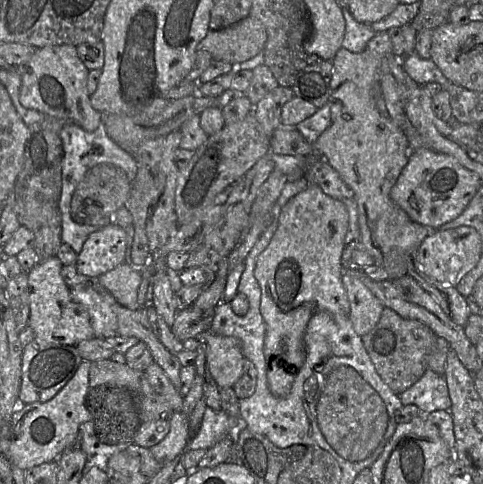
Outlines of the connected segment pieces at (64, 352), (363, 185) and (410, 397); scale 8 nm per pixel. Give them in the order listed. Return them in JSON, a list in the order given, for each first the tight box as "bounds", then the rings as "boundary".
[{"bounds":[19,338,83,404],"boundary":[[[39,338],[25,341],[19,401],[24,404],[49,401],[74,376],[83,360],[76,344],[49,343]]]},{"bounds":[269,31,430,280],"boundary":[[[387,31],[377,32],[367,43],[364,51],[360,53],[352,53],[341,47],[331,60],[330,100],[340,101],[343,105],[342,114],[348,113],[351,118],[349,120],[345,120],[342,116],[337,118],[314,143],[307,142],[296,127],[280,126],[271,134],[269,148],[269,153],[278,155],[306,157],[321,155],[337,171],[344,183],[352,190],[353,198],[357,203],[360,228],[359,247],[373,257],[374,265],[383,267],[387,271],[388,280],[407,275],[408,259],[415,256],[420,244],[430,234],[427,227],[413,222],[407,213],[390,198],[390,191],[407,165],[409,156],[407,138],[395,123],[380,114],[373,98],[373,86],[379,81],[381,60],[391,53],[392,44]]]},{"bounds":[399,369,451,414],"boundary":[[[427,369],[411,387],[399,394],[403,406],[415,405],[422,414],[446,410],[451,407],[445,375]]]}]

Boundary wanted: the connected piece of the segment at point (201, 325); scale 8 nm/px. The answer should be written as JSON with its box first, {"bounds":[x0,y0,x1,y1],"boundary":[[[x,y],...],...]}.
{"bounds":[171,305,214,341],"boundary":[[[195,305],[179,310],[171,330],[176,338],[184,341],[210,331],[214,311],[203,311]]]}

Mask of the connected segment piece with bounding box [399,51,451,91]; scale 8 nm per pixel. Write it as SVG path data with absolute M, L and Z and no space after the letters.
M413 51L410 55L399 59L401 59L405 73L419 86L436 82L441 85L443 90L448 91L451 82L430 58L424 59L416 51Z

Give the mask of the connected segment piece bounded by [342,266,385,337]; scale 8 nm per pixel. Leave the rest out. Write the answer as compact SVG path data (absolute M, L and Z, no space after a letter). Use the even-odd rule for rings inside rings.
M347 267L342 282L350 304L349 319L362 337L376 326L385 307L359 279L359 269Z

